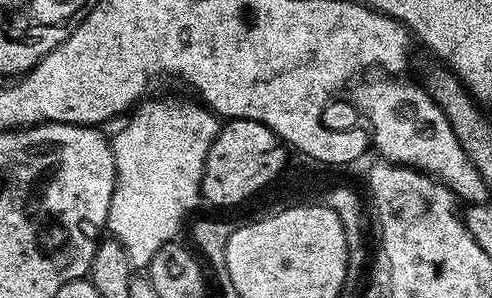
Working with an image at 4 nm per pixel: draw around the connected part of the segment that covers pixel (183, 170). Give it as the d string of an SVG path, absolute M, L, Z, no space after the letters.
M172 97L165 101L148 100L137 104L127 118L129 121L125 123L124 129L110 137L116 164L116 186L110 199L106 229L126 251L133 267L140 271L147 270L148 264L154 255L158 255L162 246L173 244L179 238L176 236L179 235L184 220L195 211L196 204L201 204L204 170L208 168L208 156L212 153L212 144L215 143L222 124L221 118L211 109L195 100L175 101Z

